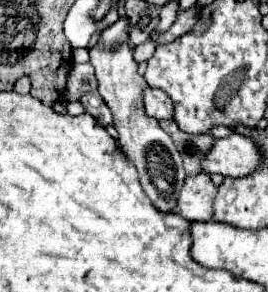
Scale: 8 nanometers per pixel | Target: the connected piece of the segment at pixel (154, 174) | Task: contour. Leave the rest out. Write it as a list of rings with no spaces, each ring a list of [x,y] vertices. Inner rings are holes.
[[[119,17],[113,25],[103,29],[97,43],[89,49],[89,61],[95,69],[99,95],[113,113],[113,127],[119,133],[117,143],[137,167],[143,191],[159,211],[177,211],[177,197],[185,179],[181,155],[171,137],[143,109],[143,87],[147,87],[147,83],[137,73],[137,61],[133,59],[133,51],[129,47],[127,25],[129,17]]]

